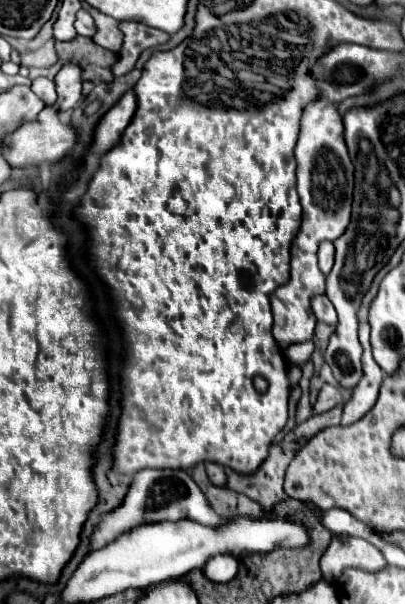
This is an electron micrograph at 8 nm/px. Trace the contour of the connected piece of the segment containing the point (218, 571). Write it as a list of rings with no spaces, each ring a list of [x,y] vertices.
[[[215,555],[213,559],[209,559],[209,563],[205,565],[203,571],[211,581],[225,583],[225,581],[231,581],[233,577],[237,577],[239,561],[231,555],[229,557],[227,555]]]

